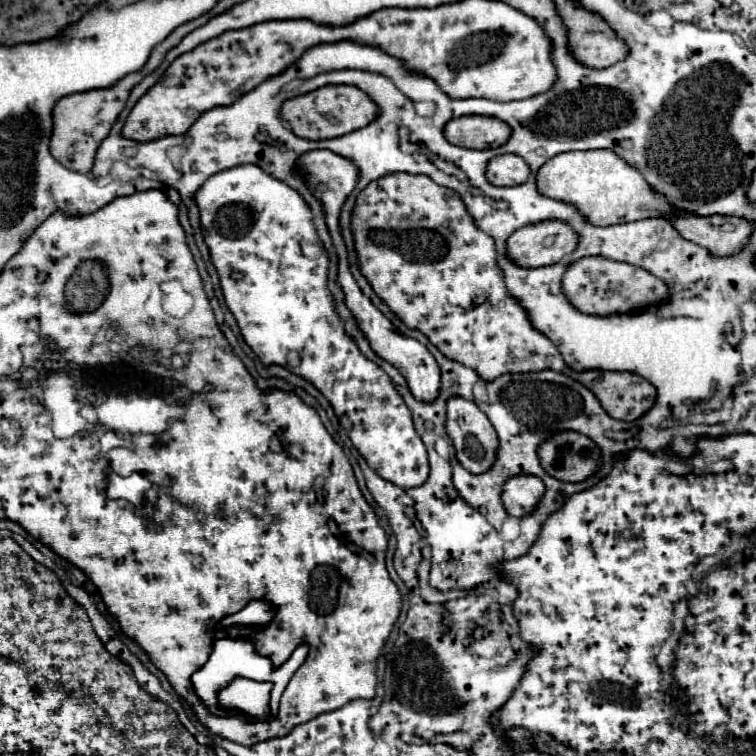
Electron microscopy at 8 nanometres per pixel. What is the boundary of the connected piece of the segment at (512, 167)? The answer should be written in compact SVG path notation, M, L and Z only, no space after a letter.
M501 154L495 156L495 160L489 160L485 176L495 186L517 186L527 180L529 166L515 154Z

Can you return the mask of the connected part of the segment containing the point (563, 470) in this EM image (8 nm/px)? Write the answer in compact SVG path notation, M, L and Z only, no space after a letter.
M555 432L539 444L539 462L543 470L563 482L581 482L597 470L599 448L579 432Z

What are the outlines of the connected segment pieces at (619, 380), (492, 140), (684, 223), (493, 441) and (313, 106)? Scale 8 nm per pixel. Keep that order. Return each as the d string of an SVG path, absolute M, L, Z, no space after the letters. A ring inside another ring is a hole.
M587 372L593 386L587 386L611 418L635 422L655 404L655 388L633 372Z
M461 116L449 120L443 128L447 142L461 148L497 148L507 142L511 130L505 122L489 116Z
M677 214L673 218L675 228L683 234L683 238L707 248L715 250L719 256L729 256L741 250L747 244L747 238L753 230L753 226L741 218L731 216L711 216L711 218L699 218L691 214ZM731 224L733 230L721 230L719 226Z
M451 396L447 400L445 430L447 430L447 436L453 440L457 460L461 462L461 466L465 470L469 470L473 474L481 474L481 472L487 472L493 466L495 452L499 448L497 432L495 432L493 424L489 422L489 418L477 408L475 402L469 402L469 400L461 398L461 396Z
M345 84L323 86L309 94L289 98L281 104L281 110L279 110L281 118L285 118L291 124L293 134L305 140L327 140L327 138L349 134L353 130L367 126L377 116L377 112L379 110L375 102L367 94L363 94L355 86L345 86Z

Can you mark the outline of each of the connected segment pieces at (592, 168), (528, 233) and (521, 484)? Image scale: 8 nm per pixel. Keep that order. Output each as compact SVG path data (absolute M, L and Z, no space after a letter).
M585 150L585 152L565 152L547 160L537 172L539 194L563 200L565 204L575 204L589 224L609 226L619 222L635 222L643 218L653 218L669 212L669 204L663 196L655 194L643 176L625 164L611 150Z
M545 220L513 232L507 256L521 268L551 266L565 260L577 246L577 234L559 220Z
M513 476L503 482L501 500L507 514L521 518L529 514L545 492L545 484L537 476Z

